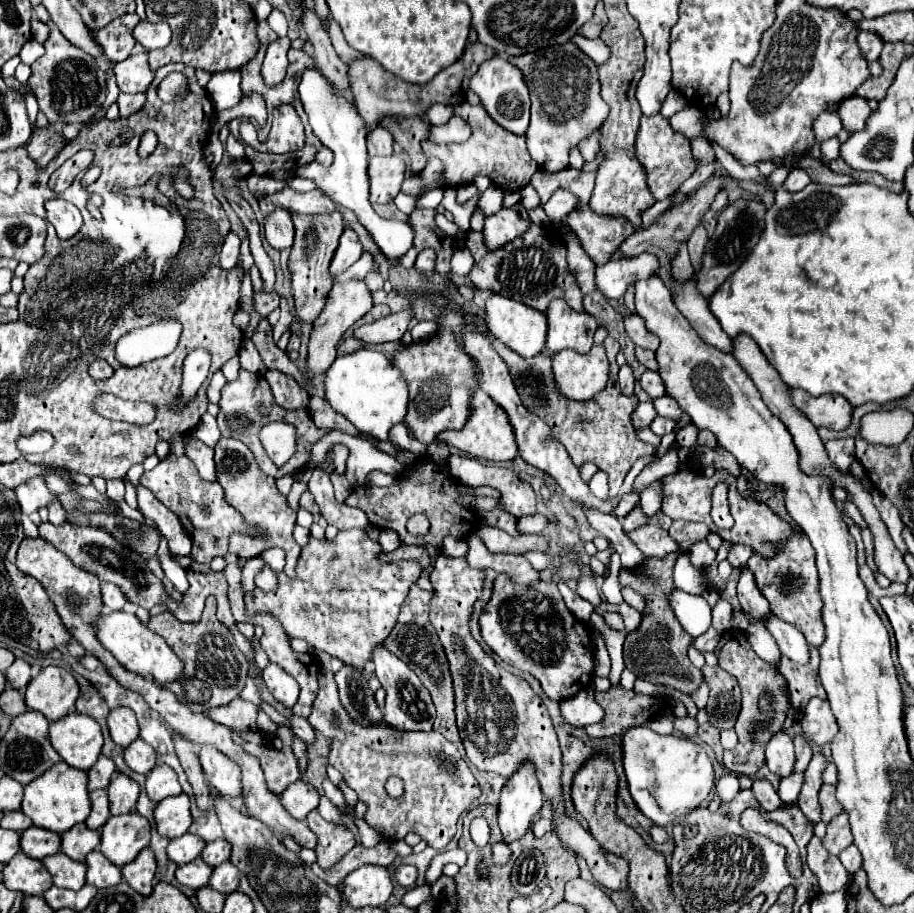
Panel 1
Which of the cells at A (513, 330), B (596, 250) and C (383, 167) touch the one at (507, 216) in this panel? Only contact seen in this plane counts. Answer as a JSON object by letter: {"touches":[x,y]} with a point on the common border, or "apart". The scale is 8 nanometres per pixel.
{"A":"apart","B":"apart","C":"apart"}

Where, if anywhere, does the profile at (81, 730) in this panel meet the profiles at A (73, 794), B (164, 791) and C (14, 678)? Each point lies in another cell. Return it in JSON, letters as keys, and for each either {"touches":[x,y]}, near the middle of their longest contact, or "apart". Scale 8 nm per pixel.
{"A":{"touches":[73,766]},"B":"apart","C":"apart"}

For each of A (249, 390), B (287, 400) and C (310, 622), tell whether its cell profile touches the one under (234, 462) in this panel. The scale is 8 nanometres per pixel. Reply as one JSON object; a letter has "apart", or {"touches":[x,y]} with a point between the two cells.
{"A":{"touches":[251,453]},"B":"apart","C":{"touches":[295,568]}}

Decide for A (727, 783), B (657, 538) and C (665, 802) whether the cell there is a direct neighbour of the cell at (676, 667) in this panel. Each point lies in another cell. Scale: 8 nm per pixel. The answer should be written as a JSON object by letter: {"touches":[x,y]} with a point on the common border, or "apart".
{"A":"apart","B":{"touches":[662,558]},"C":"apart"}

